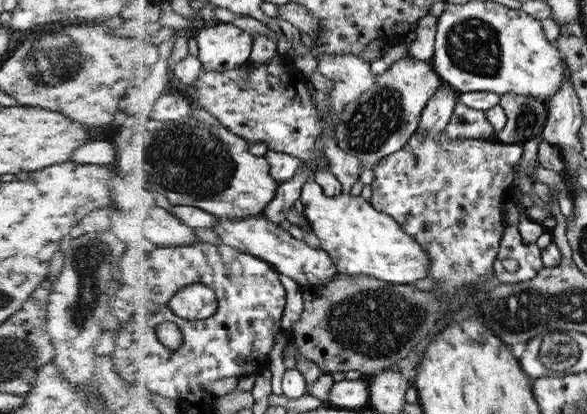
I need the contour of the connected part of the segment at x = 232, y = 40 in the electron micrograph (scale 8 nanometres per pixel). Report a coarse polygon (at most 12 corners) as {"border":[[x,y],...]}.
{"border":[[212,22],[196,33],[208,71],[251,61],[252,31]]}

